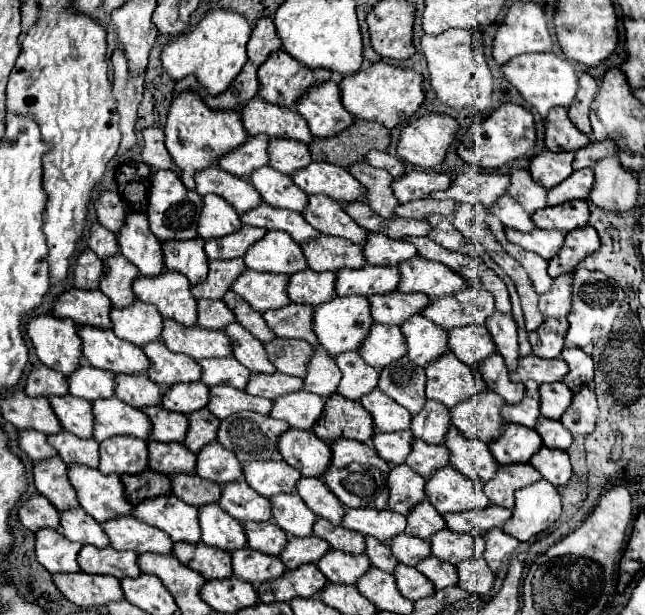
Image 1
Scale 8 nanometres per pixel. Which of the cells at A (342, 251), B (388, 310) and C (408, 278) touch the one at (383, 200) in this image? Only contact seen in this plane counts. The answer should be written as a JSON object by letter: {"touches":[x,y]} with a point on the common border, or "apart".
{"A":"apart","B":"apart","C":"apart"}

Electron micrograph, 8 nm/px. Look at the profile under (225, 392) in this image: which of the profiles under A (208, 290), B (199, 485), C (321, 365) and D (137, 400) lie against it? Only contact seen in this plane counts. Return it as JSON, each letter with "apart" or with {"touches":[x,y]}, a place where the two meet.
{"A":"apart","B":"apart","C":"apart","D":"apart"}

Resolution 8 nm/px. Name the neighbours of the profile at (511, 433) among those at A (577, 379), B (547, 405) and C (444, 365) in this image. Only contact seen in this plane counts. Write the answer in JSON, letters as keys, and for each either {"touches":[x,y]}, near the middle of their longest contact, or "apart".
{"A":"apart","B":"apart","C":"apart"}

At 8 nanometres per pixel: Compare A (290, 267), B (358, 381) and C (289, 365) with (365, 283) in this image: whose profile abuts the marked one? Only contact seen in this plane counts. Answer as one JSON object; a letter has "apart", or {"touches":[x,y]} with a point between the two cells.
{"A":"apart","B":"apart","C":"apart"}

